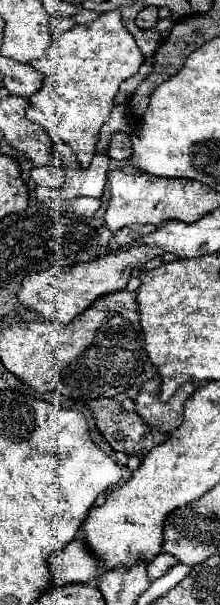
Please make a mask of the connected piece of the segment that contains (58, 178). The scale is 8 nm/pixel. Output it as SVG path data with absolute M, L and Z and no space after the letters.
M43 166L43 168L33 168L31 178L35 180L37 186L57 188L57 186L61 186L61 182L65 178L65 172L63 172L61 166Z

